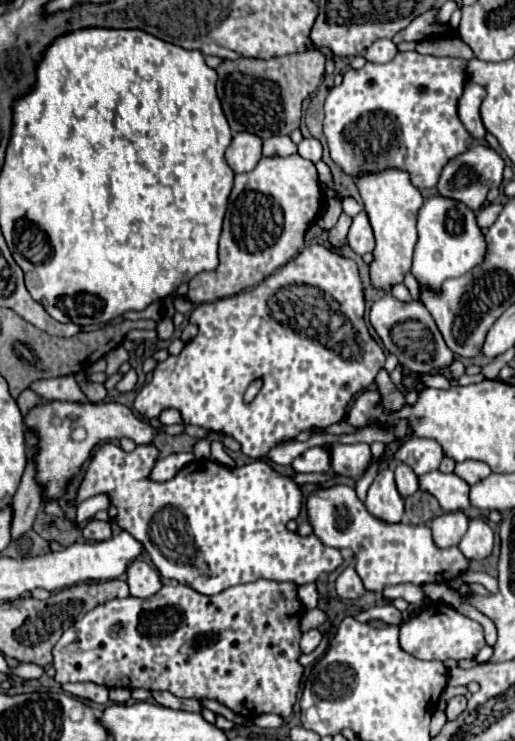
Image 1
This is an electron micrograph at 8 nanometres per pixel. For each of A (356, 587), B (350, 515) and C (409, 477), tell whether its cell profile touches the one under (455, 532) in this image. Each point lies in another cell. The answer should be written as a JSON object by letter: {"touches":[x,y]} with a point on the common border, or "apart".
{"A":"apart","B":{"touches":[434,541]},"C":"apart"}

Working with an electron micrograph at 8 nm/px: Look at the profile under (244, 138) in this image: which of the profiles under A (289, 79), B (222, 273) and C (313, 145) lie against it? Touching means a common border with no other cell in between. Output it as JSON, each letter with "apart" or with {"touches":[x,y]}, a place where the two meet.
{"A":{"touches":[249,132]},"B":{"touches":[251,169]},"C":"apart"}

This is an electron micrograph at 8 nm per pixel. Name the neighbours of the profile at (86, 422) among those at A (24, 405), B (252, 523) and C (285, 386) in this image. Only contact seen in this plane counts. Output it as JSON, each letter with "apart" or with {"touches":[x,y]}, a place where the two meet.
{"A":{"touches":[32,408]},"B":{"touches":[98,444]},"C":{"touches":[141,416]}}

